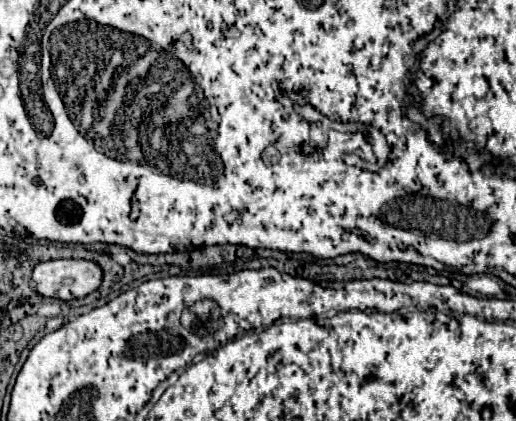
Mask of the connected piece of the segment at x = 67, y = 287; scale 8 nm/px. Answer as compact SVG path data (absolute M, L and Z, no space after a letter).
M49 260L35 266L33 282L41 296L70 301L95 292L103 282L103 270L91 260Z

